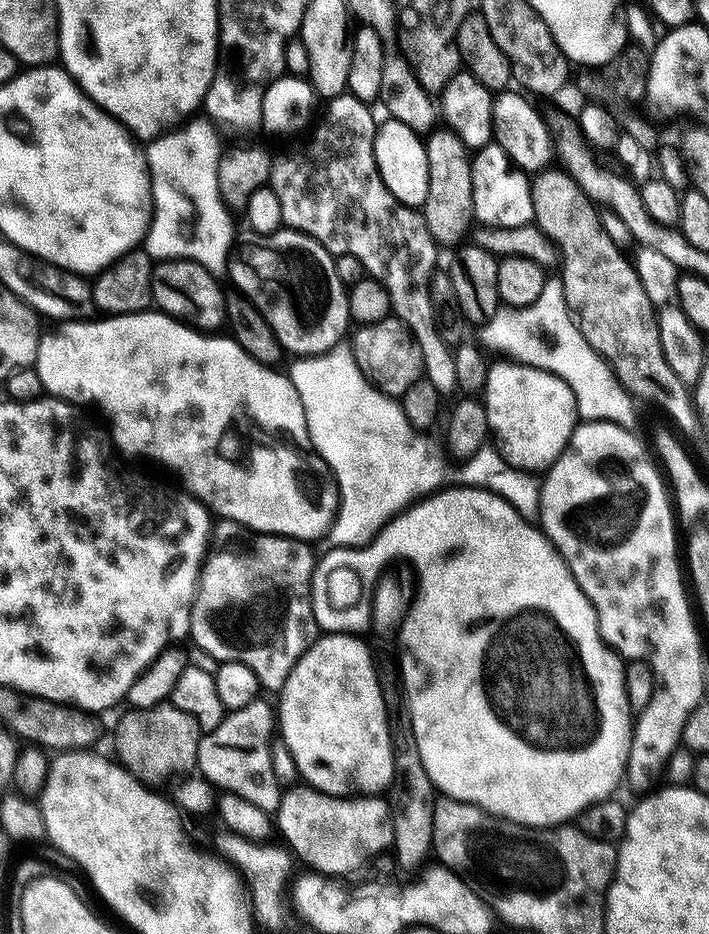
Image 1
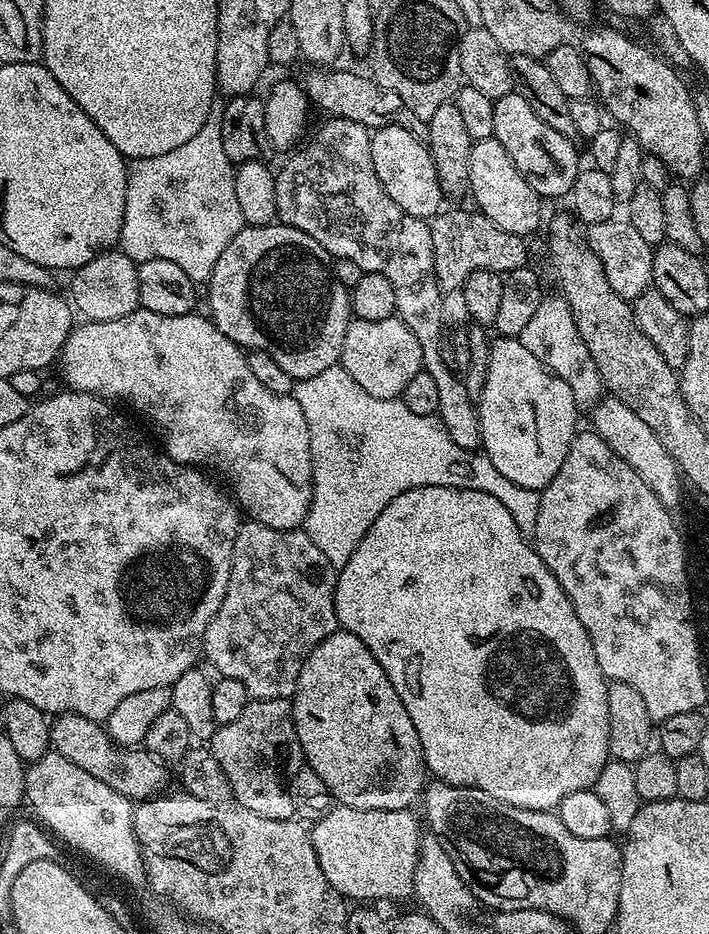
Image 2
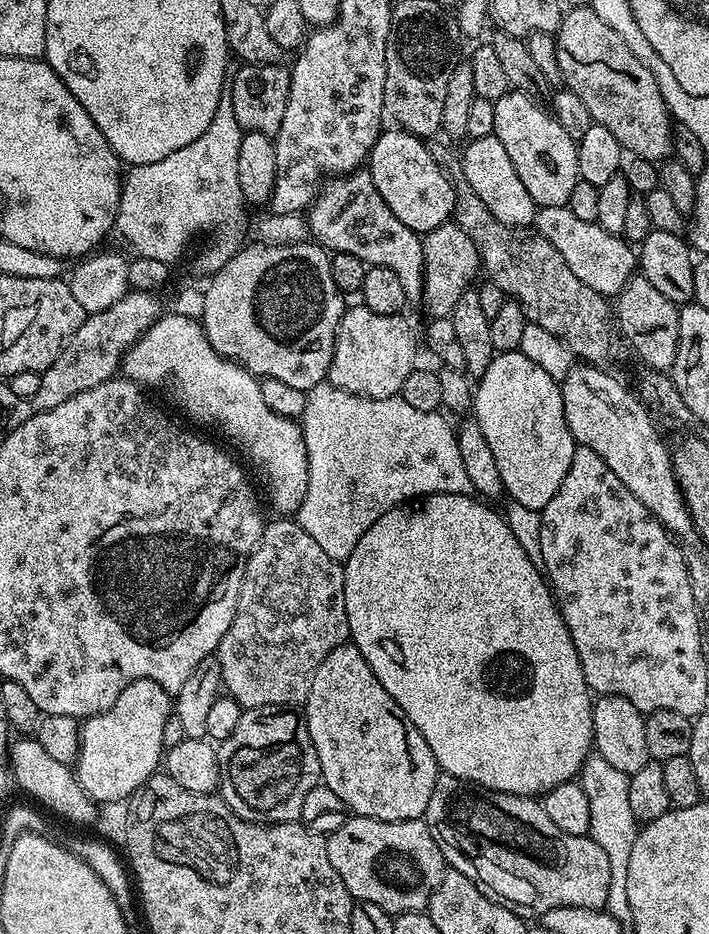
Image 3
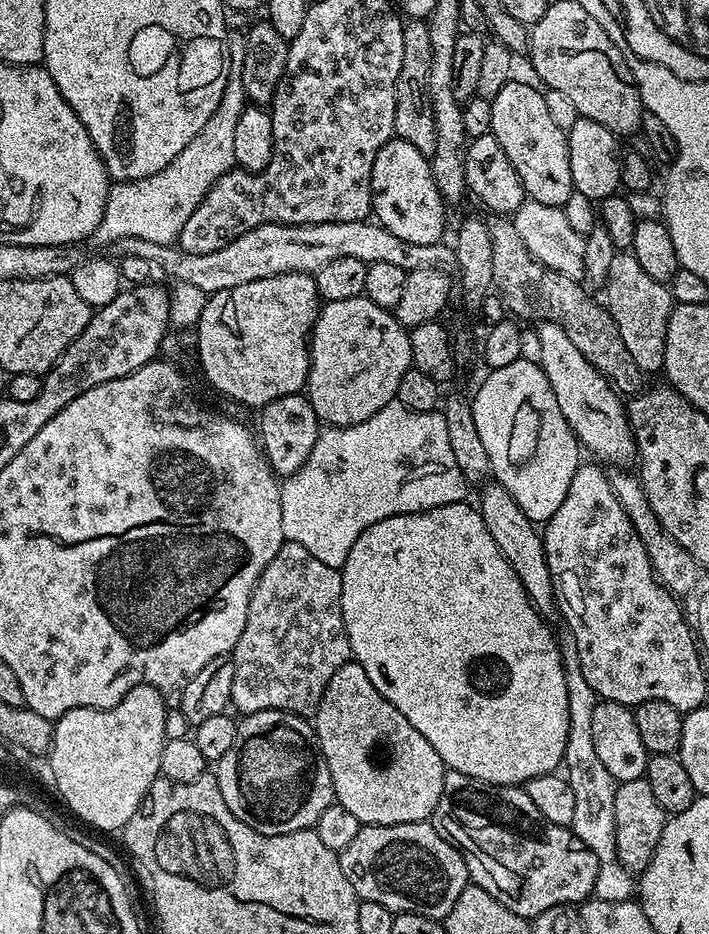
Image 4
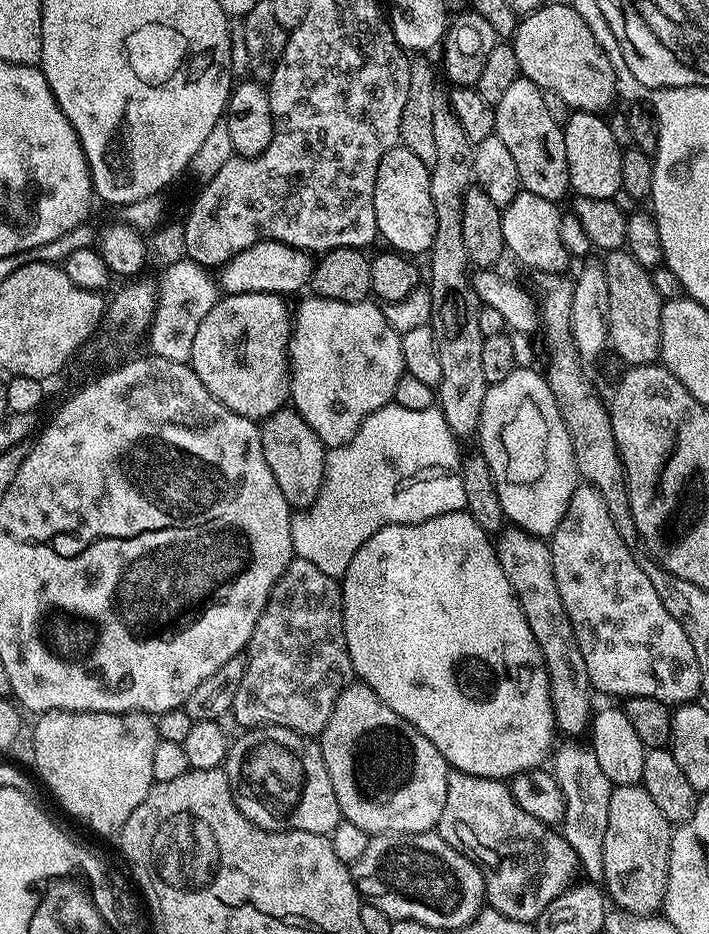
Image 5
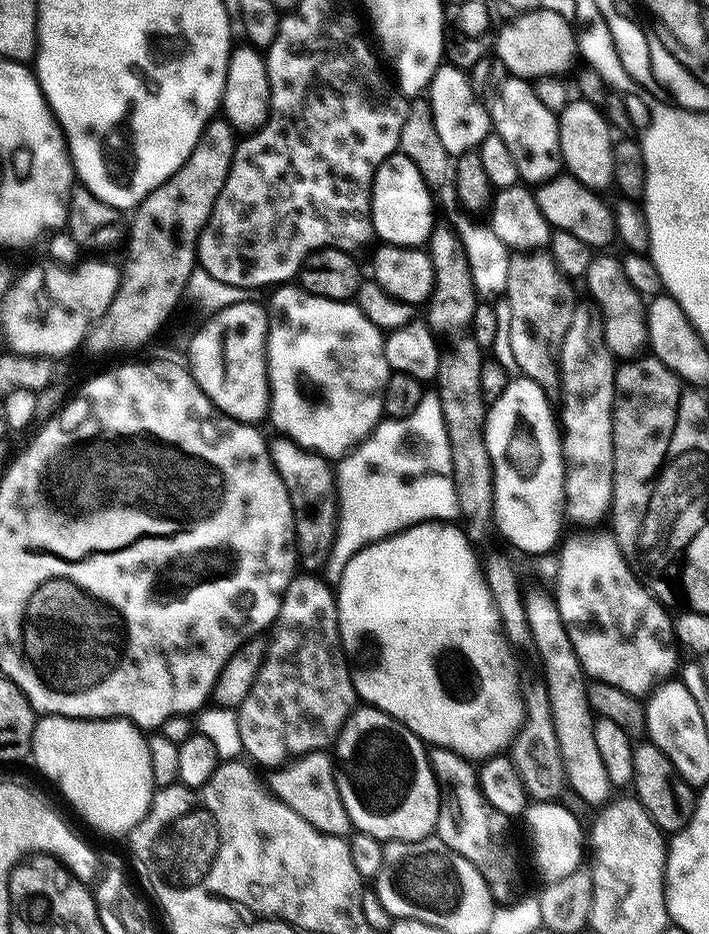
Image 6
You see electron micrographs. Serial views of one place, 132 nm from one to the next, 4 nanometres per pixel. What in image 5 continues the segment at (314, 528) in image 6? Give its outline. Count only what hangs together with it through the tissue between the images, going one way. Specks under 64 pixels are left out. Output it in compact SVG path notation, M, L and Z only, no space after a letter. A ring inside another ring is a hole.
M291 406L279 408L265 420L259 421L259 426L262 454L266 458L266 466L270 466L270 474L274 474L274 482L278 482L278 490L282 490L282 498L286 498L289 509L310 509L322 490L325 444Z

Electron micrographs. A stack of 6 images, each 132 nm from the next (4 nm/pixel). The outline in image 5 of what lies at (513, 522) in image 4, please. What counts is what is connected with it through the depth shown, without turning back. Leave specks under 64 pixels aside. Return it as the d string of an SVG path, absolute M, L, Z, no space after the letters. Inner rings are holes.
M508 526L499 533L494 547L498 562L502 566L502 574L506 574L522 606L522 614L526 614L530 634L534 634L534 642L538 642L538 650L544 659L556 727L561 733L564 731L566 735L572 736L568 738L578 738L574 736L580 736L583 732L585 735L594 715L594 689L586 674L586 662L582 662L582 650L578 650L570 618L562 606L562 594L558 594L549 541L539 536L531 536L529 532L523 532L518 527Z

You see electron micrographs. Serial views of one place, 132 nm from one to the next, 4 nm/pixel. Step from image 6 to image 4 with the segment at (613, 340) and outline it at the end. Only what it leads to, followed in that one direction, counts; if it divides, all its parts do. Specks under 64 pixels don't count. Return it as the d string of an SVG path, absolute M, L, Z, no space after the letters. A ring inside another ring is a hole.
M620 250L610 263L602 292L608 295L608 313L614 318L614 326L618 326L618 334L622 334L622 342L626 342L626 350L630 350L630 358L634 358L646 374L659 373L664 366L667 323L674 307L671 287L646 274L631 251Z

